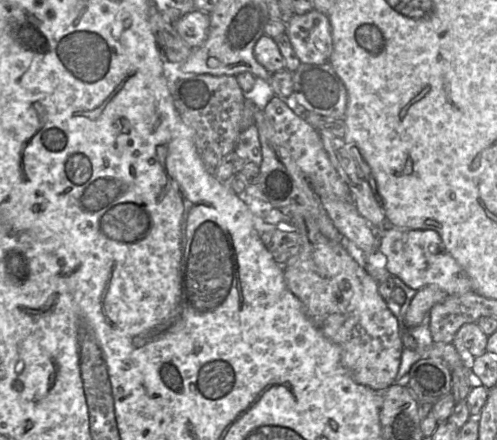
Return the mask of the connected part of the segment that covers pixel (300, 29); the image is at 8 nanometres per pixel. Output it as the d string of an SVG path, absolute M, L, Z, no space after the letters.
M315 8L302 15L294 14L287 23L286 33L302 63L329 62L333 39L329 17L326 14Z

